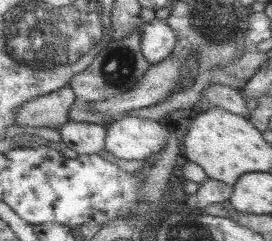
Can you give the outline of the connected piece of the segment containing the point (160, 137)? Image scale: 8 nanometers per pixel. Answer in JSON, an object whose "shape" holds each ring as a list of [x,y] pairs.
{"shape":[[[122,116],[111,121],[104,139],[107,152],[122,160],[144,160],[158,154],[169,137],[169,121]]]}

